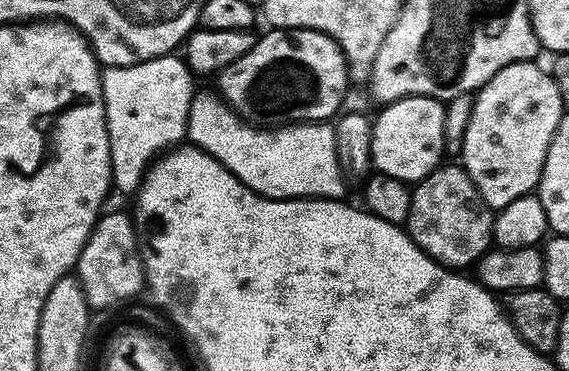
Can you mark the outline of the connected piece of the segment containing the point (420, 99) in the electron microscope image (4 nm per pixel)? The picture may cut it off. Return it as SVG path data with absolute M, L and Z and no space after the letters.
M404 96L401 100L386 103L382 108L385 109L373 120L373 141L369 147L372 167L380 175L399 178L406 182L416 182L424 176L430 176L442 163L441 156L446 155L443 130L445 104L431 96Z

